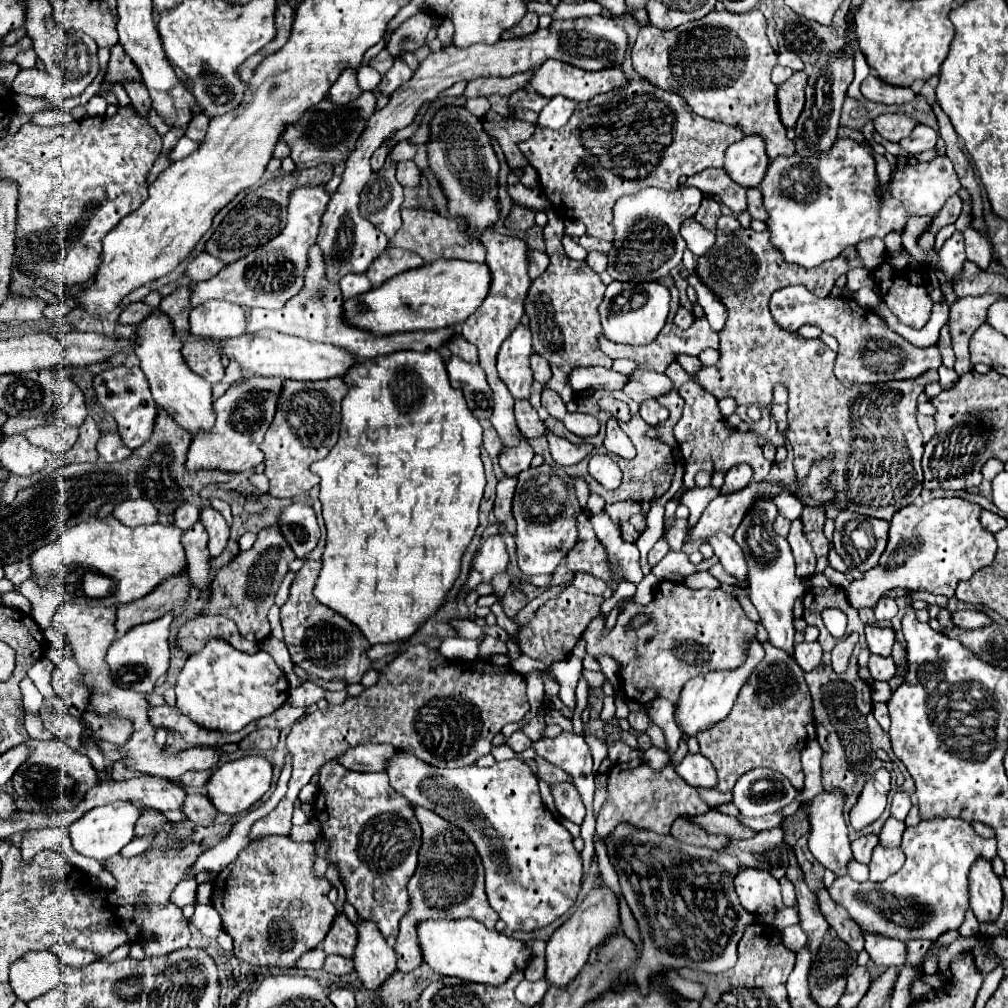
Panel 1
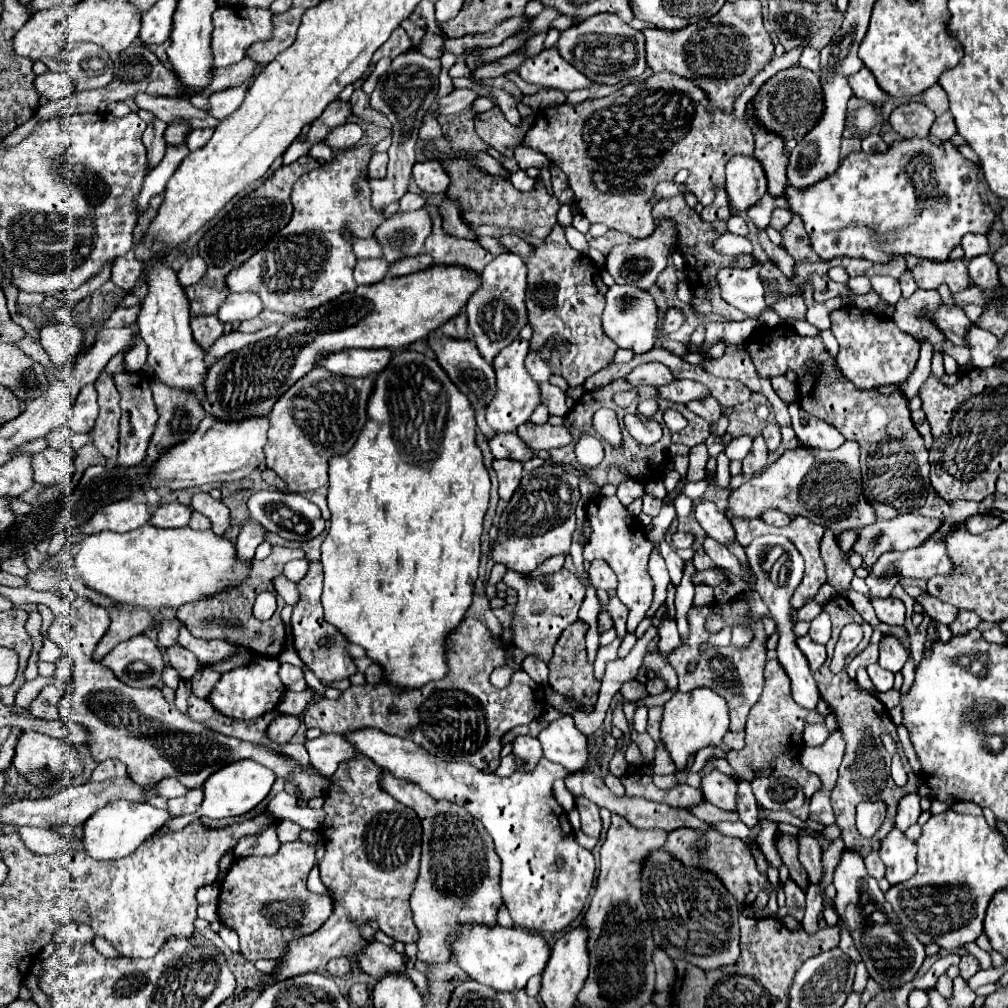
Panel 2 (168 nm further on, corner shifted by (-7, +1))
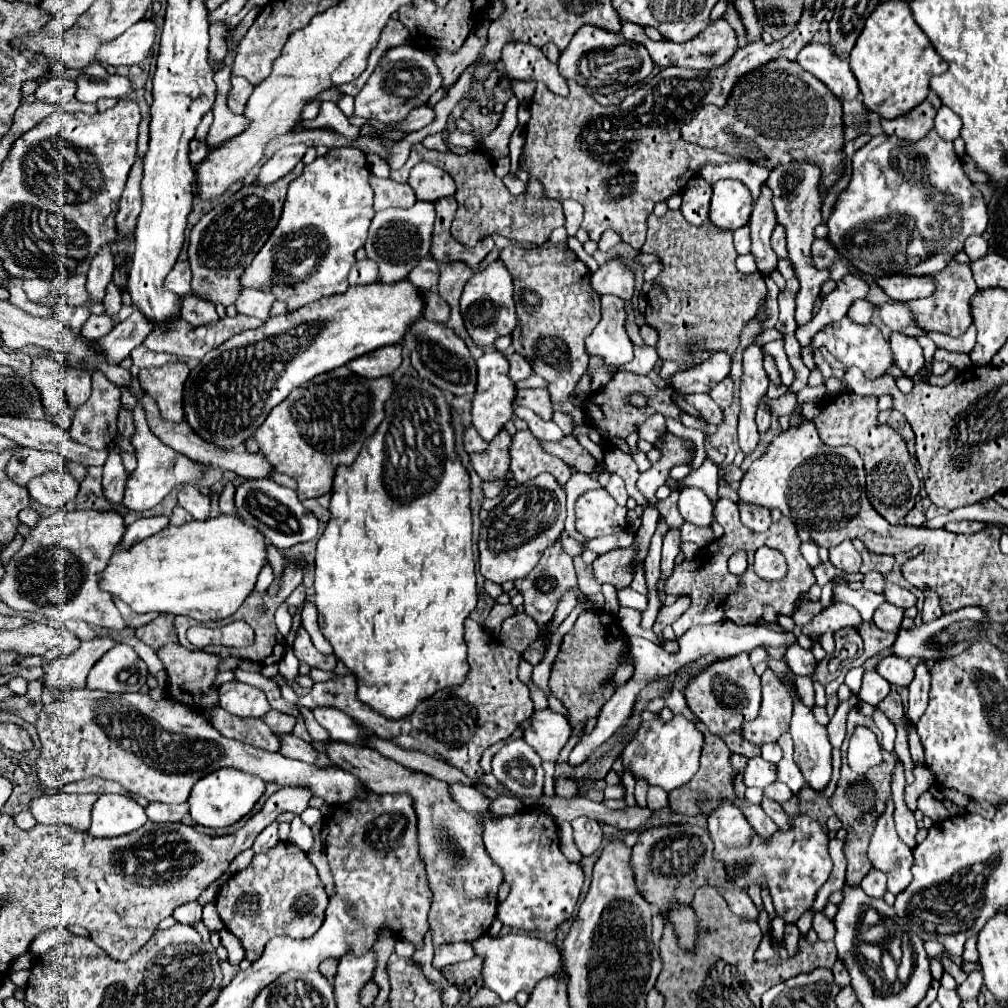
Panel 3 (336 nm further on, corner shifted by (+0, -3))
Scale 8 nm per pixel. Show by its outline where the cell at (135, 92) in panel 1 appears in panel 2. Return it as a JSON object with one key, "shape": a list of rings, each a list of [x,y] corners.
{"shape":[[[154,120],[152,124],[148,124],[148,128],[142,134],[142,142],[144,142],[146,152],[148,152],[148,172],[154,170],[166,154],[164,128],[166,128],[166,124],[162,120]]]}

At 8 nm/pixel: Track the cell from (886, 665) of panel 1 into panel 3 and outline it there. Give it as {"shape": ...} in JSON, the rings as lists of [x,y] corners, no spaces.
{"shape":[[[865,672],[863,684],[859,690],[861,702],[877,706],[887,694],[889,694],[889,682],[885,678],[881,678],[877,672]]]}

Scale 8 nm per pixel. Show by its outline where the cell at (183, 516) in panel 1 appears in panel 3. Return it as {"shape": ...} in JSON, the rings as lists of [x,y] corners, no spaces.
{"shape":[[[151,516],[151,518],[139,518],[135,520],[131,526],[127,526],[127,532],[121,540],[121,546],[119,548],[129,548],[131,544],[143,540],[143,538],[149,538],[157,532],[161,532],[163,528],[169,526],[169,516]]]}

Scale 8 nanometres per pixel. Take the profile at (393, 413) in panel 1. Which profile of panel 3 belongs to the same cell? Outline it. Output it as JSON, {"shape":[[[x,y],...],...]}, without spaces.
{"shape":[[[403,374],[391,392],[391,398],[385,402],[385,418],[377,426],[377,432],[365,440],[357,460],[345,468],[337,468],[331,488],[331,520],[323,536],[317,542],[315,552],[315,606],[319,610],[317,622],[321,626],[323,636],[331,642],[335,656],[345,662],[345,666],[357,676],[359,690],[357,696],[361,702],[369,704],[375,712],[387,718],[403,718],[413,712],[413,708],[435,694],[445,686],[461,684],[469,672],[467,664],[467,646],[463,640],[463,620],[477,604],[477,582],[475,582],[475,562],[473,562],[473,520],[471,520],[471,480],[461,464],[459,454],[455,452],[455,428],[451,424],[451,408],[441,390],[437,390],[427,380],[421,380],[417,374]]]}

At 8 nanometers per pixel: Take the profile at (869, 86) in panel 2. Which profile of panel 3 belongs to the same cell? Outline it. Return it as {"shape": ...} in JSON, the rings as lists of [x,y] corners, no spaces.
{"shape":[[[807,44],[799,52],[797,62],[801,68],[817,76],[839,100],[855,100],[859,96],[859,84],[849,62],[837,58],[829,46]]]}

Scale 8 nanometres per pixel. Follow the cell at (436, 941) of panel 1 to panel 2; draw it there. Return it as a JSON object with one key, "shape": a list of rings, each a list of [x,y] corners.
{"shape":[[[464,926],[460,936],[452,944],[454,962],[476,982],[486,984],[498,992],[516,992],[526,986],[526,982],[544,972],[544,966],[550,960],[548,942],[534,932],[522,928],[504,928],[504,926]]]}

